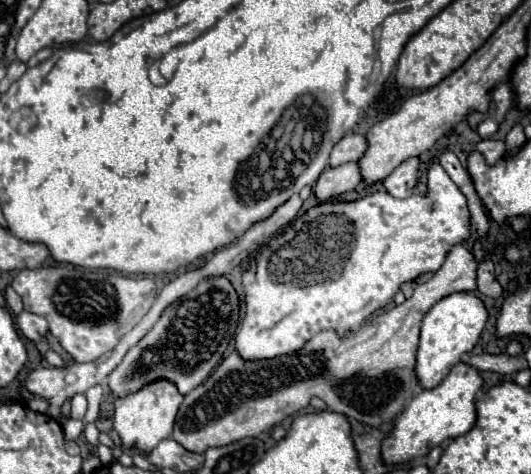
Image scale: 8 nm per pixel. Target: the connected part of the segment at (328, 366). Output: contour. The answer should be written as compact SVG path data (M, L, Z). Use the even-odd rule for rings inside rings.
M455 245L443 267L433 275L433 279L417 285L411 299L403 305L395 305L389 311L383 311L371 319L373 333L369 333L369 323L365 323L355 335L349 333L345 337L337 337L335 331L317 333L303 349L281 355L277 359L267 361L243 361L237 351L229 353L229 357L209 375L209 379L195 387L189 395L185 395L173 429L173 439L183 445L191 453L205 453L211 447L223 447L231 441L239 441L245 437L257 437L261 433L269 433L275 425L279 425L285 417L305 409L313 397L319 397L327 403L327 407L335 413L343 413L353 417L369 427L379 427L385 421L397 417L407 399L417 391L417 375L415 375L415 353L419 343L419 327L425 313L443 297L451 293L473 293L477 289L477 261L465 249L465 245Z

